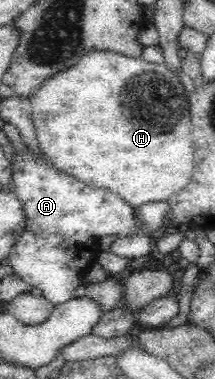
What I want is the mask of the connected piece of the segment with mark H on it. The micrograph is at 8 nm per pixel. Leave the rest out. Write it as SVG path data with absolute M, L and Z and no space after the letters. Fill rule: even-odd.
M88 51L78 59L70 68L57 72L53 77L42 83L37 95L32 97L32 120L36 130L39 147L57 169L65 172L78 180L85 179L85 183L93 187L107 188L109 192L117 194L125 200L129 206L141 207L151 201L168 201L173 194L181 191L193 177L194 172L194 147L192 146L192 124L190 103L187 98L187 91L183 87L179 76L171 71L164 62L152 63L143 57L129 57L114 51Z

